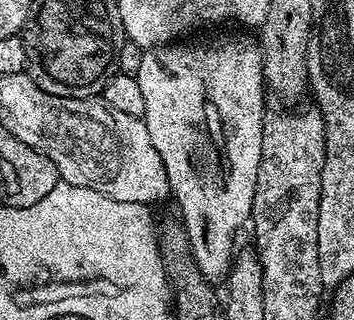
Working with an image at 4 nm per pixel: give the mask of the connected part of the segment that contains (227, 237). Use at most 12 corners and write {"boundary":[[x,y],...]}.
{"boundary":[[143,51],[143,123],[207,282],[261,164],[263,53]]}

